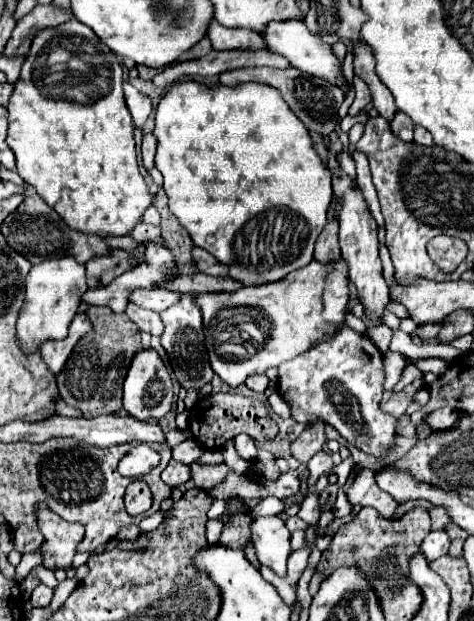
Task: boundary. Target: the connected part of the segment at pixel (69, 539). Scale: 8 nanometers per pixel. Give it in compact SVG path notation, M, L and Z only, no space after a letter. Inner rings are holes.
M39 509L35 515L39 521L39 531L45 537L43 565L47 569L69 567L77 553L79 541L83 541L83 525L63 521L57 513L51 513L51 509Z

